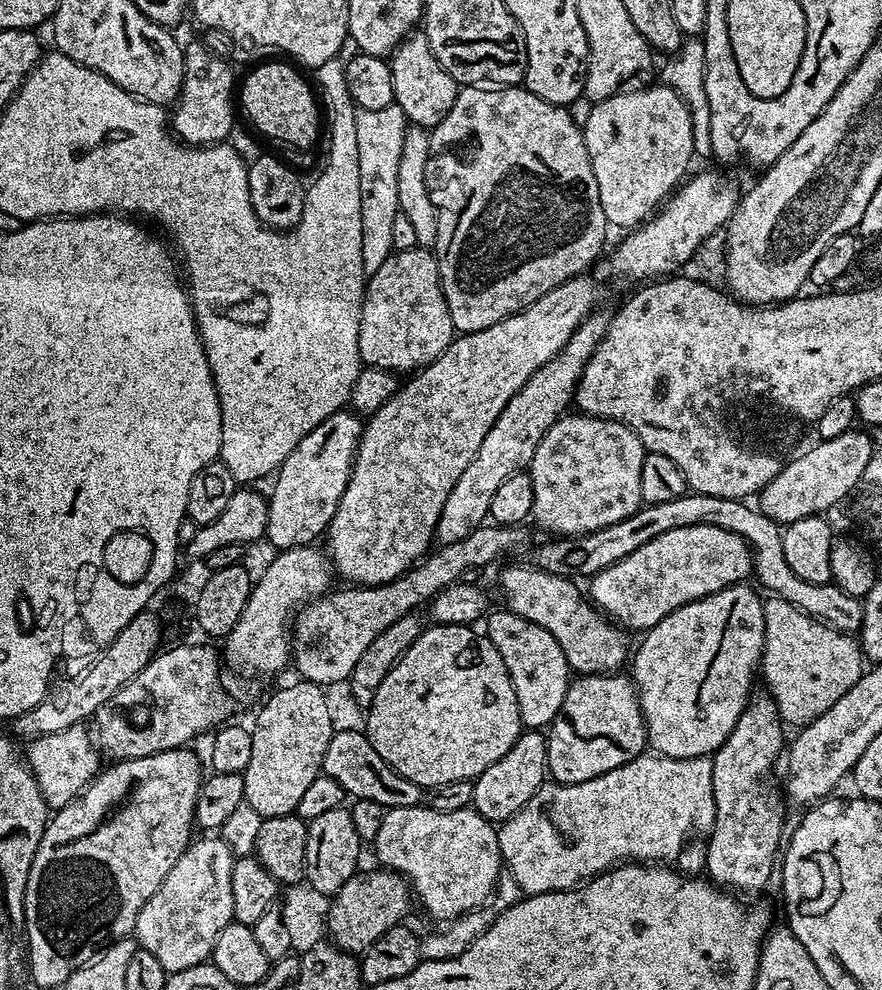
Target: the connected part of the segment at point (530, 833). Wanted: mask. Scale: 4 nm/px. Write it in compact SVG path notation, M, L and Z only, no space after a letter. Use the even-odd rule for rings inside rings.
M645 754L618 766L614 770L606 770L606 774L598 774L598 778L590 778L586 782L577 784L558 784L546 782L522 806L509 820L503 821L498 828L498 846L500 847L500 858L507 875L518 882L521 893L529 896L546 894L547 892L564 892L567 888L577 887L594 876L601 876L609 868L615 868L618 864L625 862L668 862L671 861L682 850L682 846L689 843L693 835L692 828L696 834L707 834L714 826L714 782L712 781L712 756L695 756L694 758L670 758L669 756L658 756Z

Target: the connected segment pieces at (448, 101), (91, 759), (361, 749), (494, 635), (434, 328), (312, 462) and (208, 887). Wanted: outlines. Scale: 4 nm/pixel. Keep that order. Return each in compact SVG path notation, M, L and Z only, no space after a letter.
M416 30L409 34L392 53L390 63L394 78L394 103L404 111L407 123L425 130L436 128L438 122L450 114L458 85L430 52L430 42L424 37L423 31Z
M83 723L76 724L60 733L37 736L27 741L28 768L34 774L38 790L42 790L42 798L49 809L61 808L75 800L102 770L102 756L94 743L93 733L89 729L87 732L85 728Z
M352 728L333 731L330 746L326 746L323 775L334 778L338 786L349 797L358 800L373 800L385 810L389 808L415 808L421 803L422 789L420 785L410 782L410 778L402 778L374 750L363 731L355 732Z
M492 610L487 613L486 635L494 650L502 654L502 662L506 662L506 670L518 698L521 725L528 730L547 729L558 714L570 683L566 654L562 654L562 646L554 642L554 634L542 630L542 626L513 612L499 611Z
M422 247L393 251L379 267L378 272L367 277L364 286L364 304L360 308L358 350L361 365L384 368L387 372L403 374L427 368L452 345L454 329L450 310L446 306L444 291L440 285L440 271L435 255Z
M341 410L330 414L282 462L282 466L275 473L276 485L272 488L272 496L267 497L268 521L264 536L273 544L273 549L306 548L317 543L316 539L323 537L328 530L328 523L334 518L334 510L338 510L338 502L346 490L346 482L352 473L352 460L356 456L356 447L360 444L360 435L364 433L364 420L355 411Z
M204 834L204 837L193 839L186 851L174 862L174 870L166 874L162 886L142 906L142 910L136 919L134 939L139 947L144 948L158 962L162 962L164 971L171 974L190 970L190 966L198 966L205 963L211 957L214 950L214 942L218 934L226 925L233 923L234 894L230 891L230 874L232 873L233 852L227 842L216 834Z

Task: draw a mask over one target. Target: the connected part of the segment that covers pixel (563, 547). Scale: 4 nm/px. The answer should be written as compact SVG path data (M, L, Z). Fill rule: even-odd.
M689 491L674 498L674 502L658 502L644 504L630 518L622 518L614 526L606 526L602 530L588 532L585 536L571 538L552 538L549 544L540 544L532 552L531 567L540 568L550 574L569 578L591 578L602 570L614 566L614 562L622 562L626 554L634 554L638 546L650 542L650 538L658 538L658 534L666 534L666 530L682 530L682 526L718 526L718 530L730 530L747 542L752 550L752 571L754 580L772 596L780 596L792 606L813 616L840 632L859 633L862 626L863 603L857 597L846 593L835 582L815 584L806 582L806 578L798 578L790 565L786 563L786 553L782 551L784 537L781 525L772 520L759 507L750 505L744 500L734 498L718 498L710 494L698 494Z

